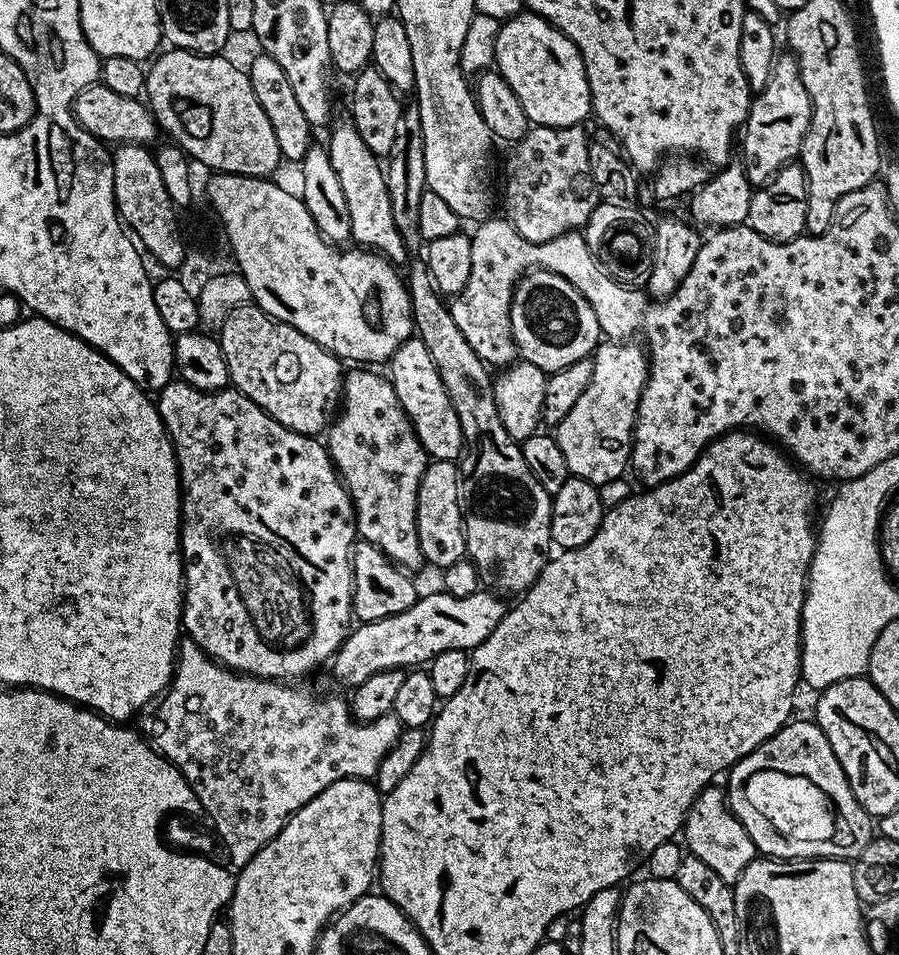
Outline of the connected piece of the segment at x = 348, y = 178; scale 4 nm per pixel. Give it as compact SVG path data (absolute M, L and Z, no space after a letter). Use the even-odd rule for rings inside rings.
M351 119L344 121L332 132L326 141L328 157L338 170L338 182L342 182L342 191L346 194L346 206L350 210L351 239L365 249L379 252L393 262L405 259L406 245L398 226L394 226L394 210L390 206L388 177L381 161L362 142L358 130Z

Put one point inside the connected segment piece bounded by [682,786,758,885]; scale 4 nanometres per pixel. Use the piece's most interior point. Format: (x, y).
(713, 832)

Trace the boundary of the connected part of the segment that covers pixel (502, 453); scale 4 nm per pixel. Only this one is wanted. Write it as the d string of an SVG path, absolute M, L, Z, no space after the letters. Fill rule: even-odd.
M427 259L407 261L406 283L408 296L412 299L412 323L415 335L430 350L430 358L434 358L434 366L446 386L446 394L458 414L458 422L462 426L464 448L466 451L459 465L462 507L464 510L464 539L466 541L466 556L478 570L481 585L497 593L523 593L532 587L539 578L540 571L545 568L550 559L554 545L550 534L550 518L552 517L552 497L549 492L542 490L538 478L530 474L530 466L526 466L526 458L522 458L520 444L506 434L506 426L502 426L502 418L498 418L498 406L494 402L493 373L478 354L462 338L462 330L454 323L451 307L445 297L436 291L436 283L432 281L432 271L428 268Z

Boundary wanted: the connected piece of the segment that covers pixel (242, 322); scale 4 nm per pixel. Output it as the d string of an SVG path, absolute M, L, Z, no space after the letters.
M252 302L230 310L223 326L218 329L218 339L226 358L228 379L237 392L253 400L267 416L273 416L282 426L304 436L315 437L327 429L342 400L342 361L339 356L306 338L306 334L294 330L294 326L274 319Z

